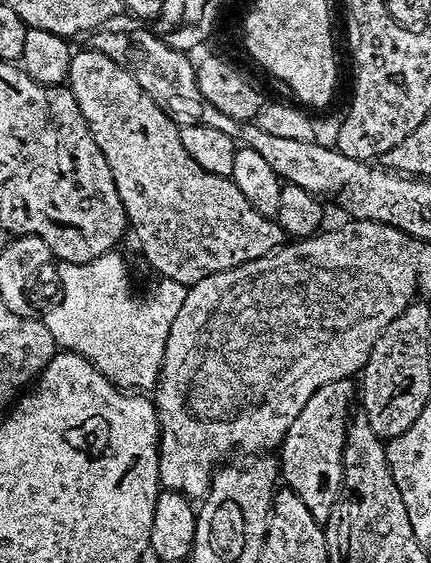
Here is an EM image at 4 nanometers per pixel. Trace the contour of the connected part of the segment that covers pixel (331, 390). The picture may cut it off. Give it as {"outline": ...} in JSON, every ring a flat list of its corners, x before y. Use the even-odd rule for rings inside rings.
{"outline":[[350,380,330,381,325,383,325,387,313,391,293,423,289,423,289,431,277,453,282,480,283,477,287,480,284,481,286,488,295,493,301,503,305,503,309,515,320,523,331,518,335,500,339,498,339,487,343,483,343,445,347,441,351,384]]}

